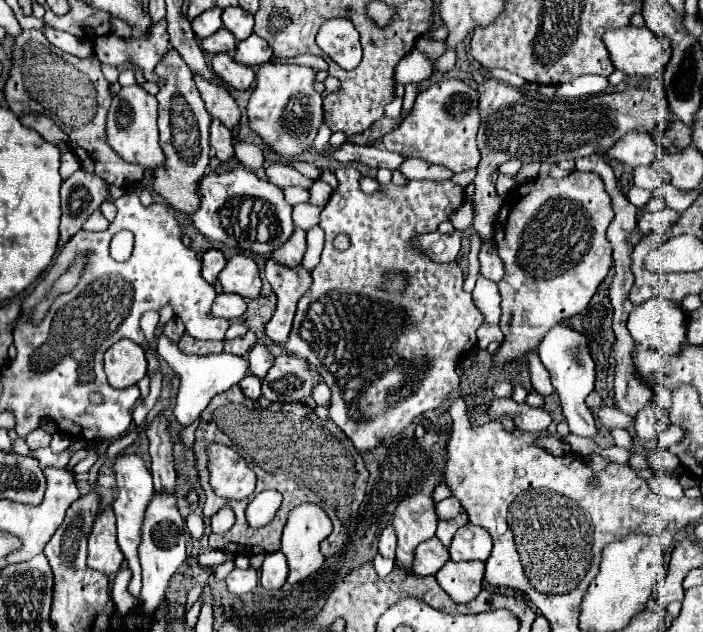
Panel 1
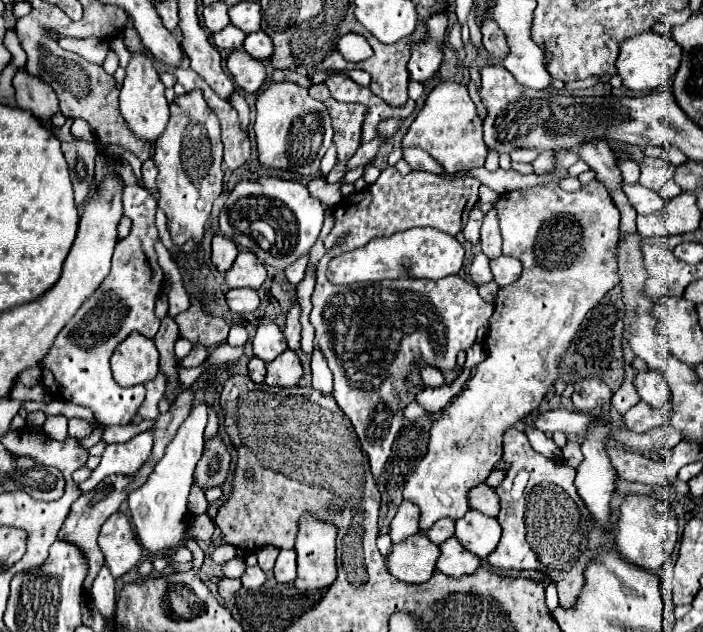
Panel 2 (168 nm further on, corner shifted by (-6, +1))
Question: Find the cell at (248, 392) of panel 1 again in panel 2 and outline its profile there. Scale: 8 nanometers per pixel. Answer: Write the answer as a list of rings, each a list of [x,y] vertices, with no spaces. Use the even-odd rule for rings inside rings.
[[[252,357],[250,363],[248,363],[248,369],[250,369],[250,377],[254,383],[262,383],[264,377],[266,377],[266,363],[258,357]]]

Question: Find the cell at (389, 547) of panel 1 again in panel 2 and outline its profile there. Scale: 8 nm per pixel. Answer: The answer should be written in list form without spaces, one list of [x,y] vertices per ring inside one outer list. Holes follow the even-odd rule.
[[[404,499],[398,507],[398,513],[396,517],[392,519],[392,525],[390,525],[390,537],[394,543],[414,535],[420,531],[418,527],[418,517],[420,517],[420,509],[416,509],[414,503],[408,503],[408,499]]]

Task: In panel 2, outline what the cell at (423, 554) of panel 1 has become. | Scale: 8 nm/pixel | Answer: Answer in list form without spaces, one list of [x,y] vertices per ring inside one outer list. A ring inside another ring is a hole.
[[[416,533],[412,539],[402,539],[400,543],[392,543],[392,549],[386,557],[388,571],[406,583],[426,583],[436,569],[436,561],[440,557],[438,545],[434,545],[428,537]]]

